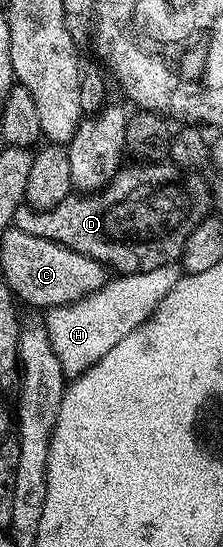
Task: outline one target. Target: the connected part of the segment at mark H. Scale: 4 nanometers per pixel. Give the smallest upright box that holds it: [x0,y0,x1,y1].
[45,265,180,376]

